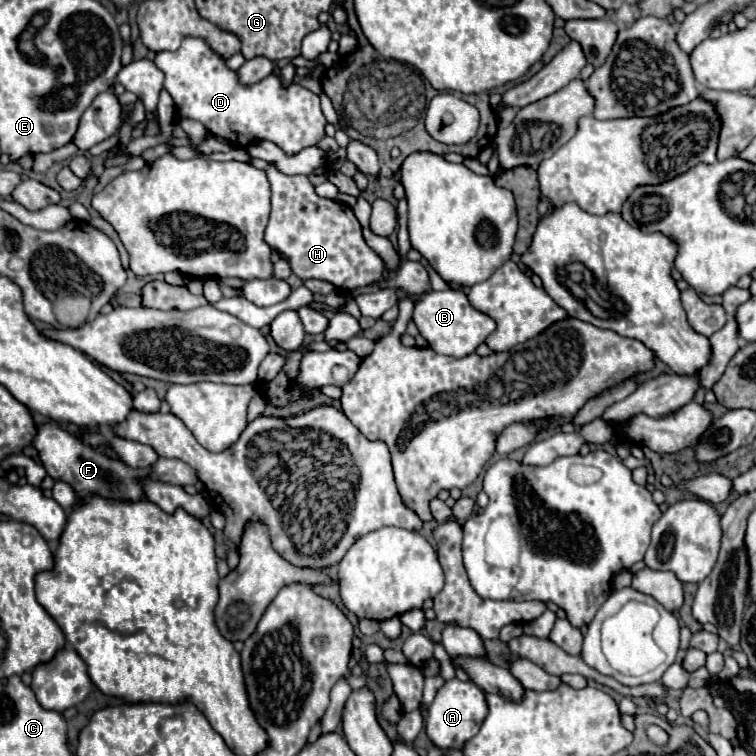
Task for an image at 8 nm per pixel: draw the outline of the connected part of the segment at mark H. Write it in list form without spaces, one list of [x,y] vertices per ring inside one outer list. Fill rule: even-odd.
[[[252,160],[252,164],[266,172],[272,186],[272,212],[264,240],[290,262],[292,272],[300,280],[318,278],[330,282],[340,294],[382,280],[384,262],[364,244],[360,222],[348,206],[320,198],[308,176],[286,176],[264,160]]]

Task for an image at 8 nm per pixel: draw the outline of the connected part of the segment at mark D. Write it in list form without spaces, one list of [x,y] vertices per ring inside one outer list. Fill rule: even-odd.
[[[184,38],[176,52],[158,52],[154,64],[166,76],[164,88],[176,100],[178,116],[202,122],[210,134],[228,140],[236,148],[250,148],[260,140],[270,140],[286,154],[296,154],[302,148],[316,146],[326,136],[326,118],[318,94],[294,82],[286,86],[280,74],[274,72],[256,84],[244,86],[238,72],[230,70],[226,60],[204,38]]]

